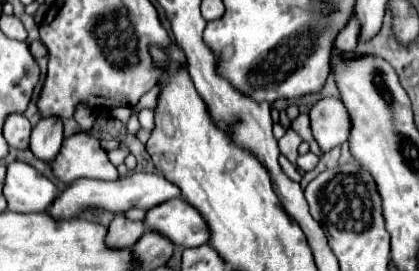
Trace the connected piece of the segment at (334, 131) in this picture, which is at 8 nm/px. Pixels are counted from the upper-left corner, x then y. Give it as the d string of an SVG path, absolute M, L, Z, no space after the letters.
M328 97L320 99L310 109L310 127L318 147L322 149L322 153L326 153L348 139L350 117L340 99Z

